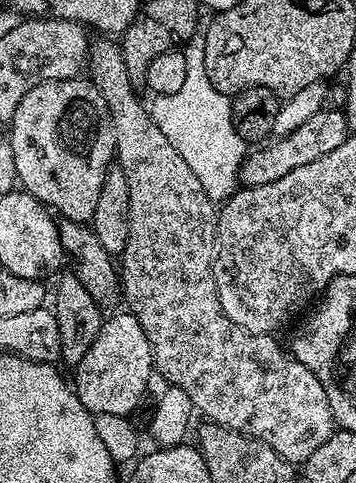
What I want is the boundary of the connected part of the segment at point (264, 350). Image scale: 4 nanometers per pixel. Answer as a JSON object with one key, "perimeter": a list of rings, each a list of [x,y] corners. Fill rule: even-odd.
{"perimeter":[[[98,38],[91,43],[88,53],[88,79],[90,83],[96,86],[96,90],[100,90],[100,98],[104,98],[104,106],[108,106],[108,114],[114,131],[116,164],[117,167],[124,170],[124,178],[128,178],[128,242],[120,257],[120,292],[124,300],[126,296],[125,307],[140,322],[140,326],[148,338],[150,351],[154,353],[154,368],[157,375],[159,372],[167,380],[165,382],[167,385],[183,388],[194,404],[195,413],[201,414],[203,412],[206,415],[203,417],[211,424],[219,424],[232,429],[234,432],[262,440],[268,446],[272,446],[272,450],[276,450],[276,454],[280,454],[286,460],[304,462],[308,458],[308,454],[312,454],[312,450],[316,450],[316,446],[320,446],[320,442],[328,442],[328,438],[336,431],[334,415],[328,402],[328,394],[324,390],[324,386],[320,386],[320,378],[316,378],[316,374],[312,374],[312,370],[308,370],[308,366],[304,366],[299,360],[294,359],[283,345],[281,348],[274,341],[273,335],[245,332],[240,326],[233,324],[224,314],[224,310],[220,306],[220,298],[216,294],[216,282],[214,281],[214,254],[218,243],[218,218],[215,201],[210,200],[208,194],[204,194],[204,186],[200,186],[196,174],[192,174],[191,168],[188,167],[188,162],[184,162],[184,158],[180,158],[176,146],[172,146],[172,142],[168,142],[168,138],[164,138],[164,134],[160,134],[160,126],[154,124],[153,115],[148,111],[147,105],[145,108],[138,101],[138,96],[134,93],[137,92],[136,85],[128,78],[128,66],[124,66],[122,49],[115,41],[113,44],[110,40],[113,39]]]}

